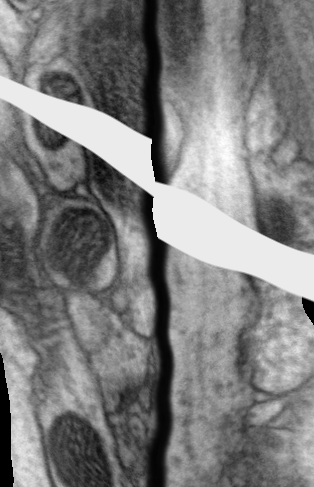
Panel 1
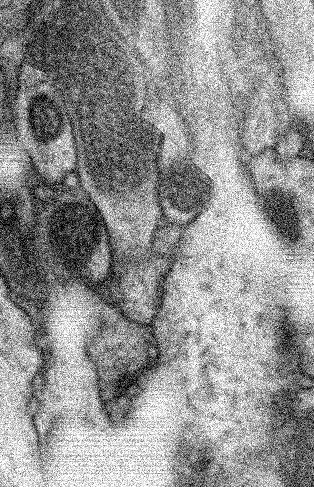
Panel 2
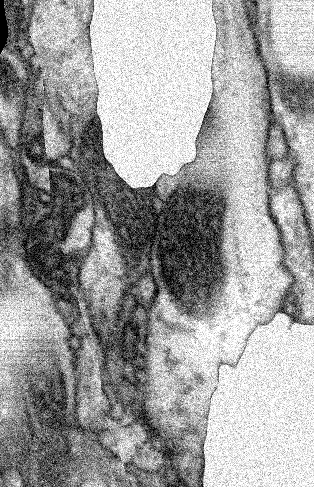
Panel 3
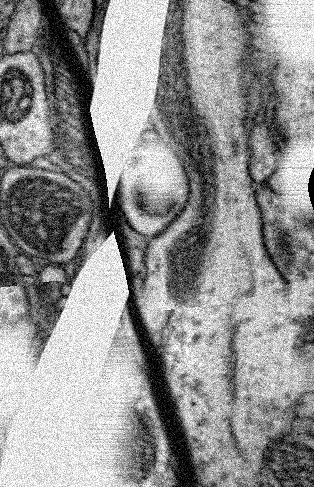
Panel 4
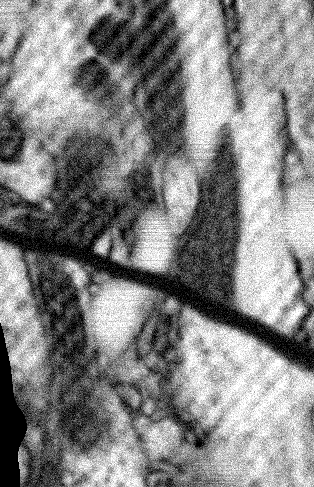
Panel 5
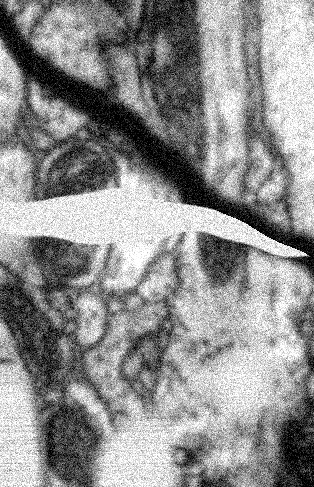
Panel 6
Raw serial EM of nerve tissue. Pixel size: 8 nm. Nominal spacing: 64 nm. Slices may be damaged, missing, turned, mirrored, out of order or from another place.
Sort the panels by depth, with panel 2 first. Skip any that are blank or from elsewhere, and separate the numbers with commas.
2, 1, 4, 6, 5, 3

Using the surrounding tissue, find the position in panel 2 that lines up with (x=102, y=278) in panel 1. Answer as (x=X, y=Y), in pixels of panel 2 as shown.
(x=96, y=273)

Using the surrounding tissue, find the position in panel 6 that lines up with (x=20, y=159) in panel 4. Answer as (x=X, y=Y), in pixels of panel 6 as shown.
(x=61, y=135)

